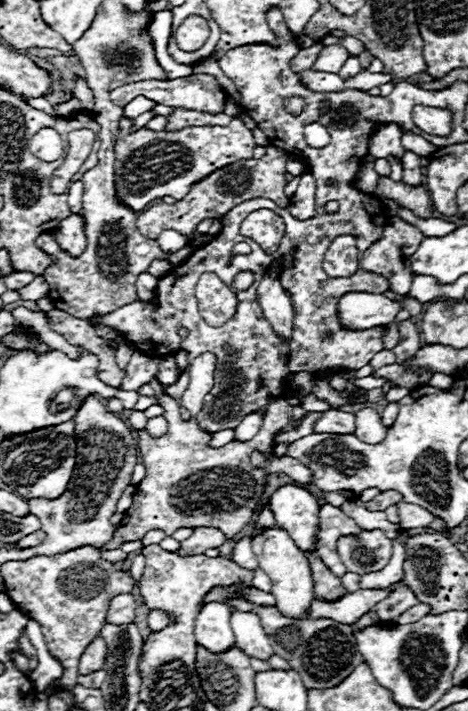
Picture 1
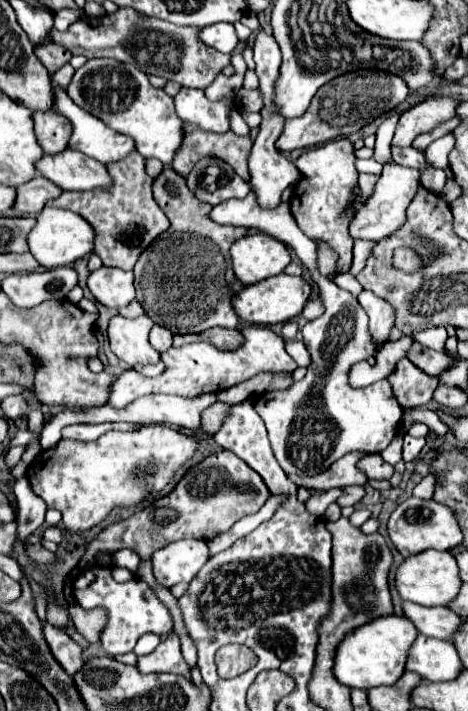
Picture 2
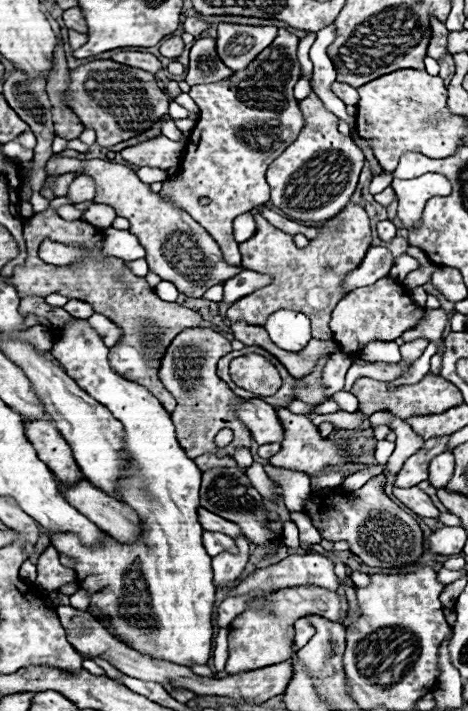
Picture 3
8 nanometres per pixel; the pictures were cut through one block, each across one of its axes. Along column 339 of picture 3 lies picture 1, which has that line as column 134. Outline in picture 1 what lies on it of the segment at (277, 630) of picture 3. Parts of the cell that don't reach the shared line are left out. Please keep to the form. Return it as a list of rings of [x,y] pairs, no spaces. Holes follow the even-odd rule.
[[[120,594],[114,596],[112,604],[110,604],[110,612],[108,612],[108,620],[112,624],[128,624],[134,622],[136,618],[136,608],[138,608],[138,600],[134,594]]]

